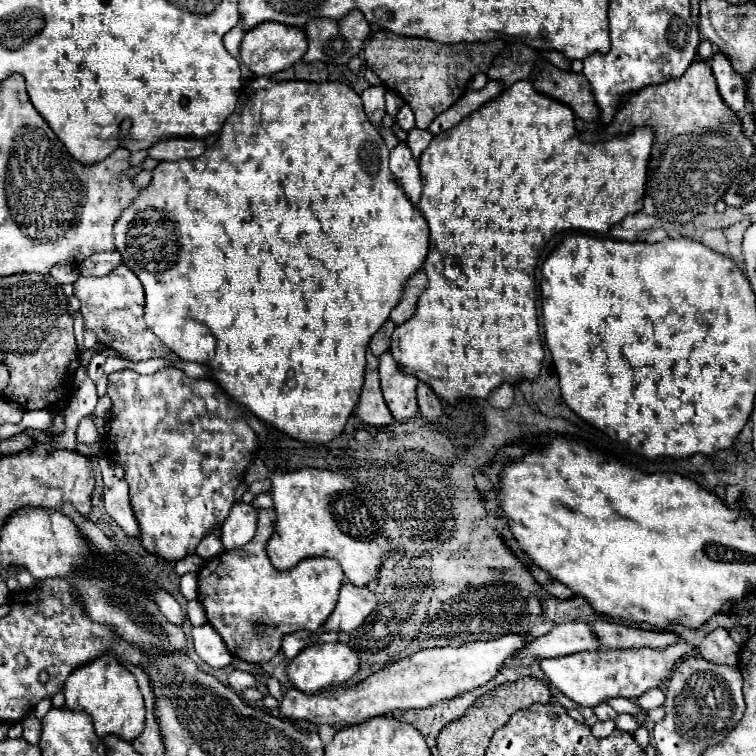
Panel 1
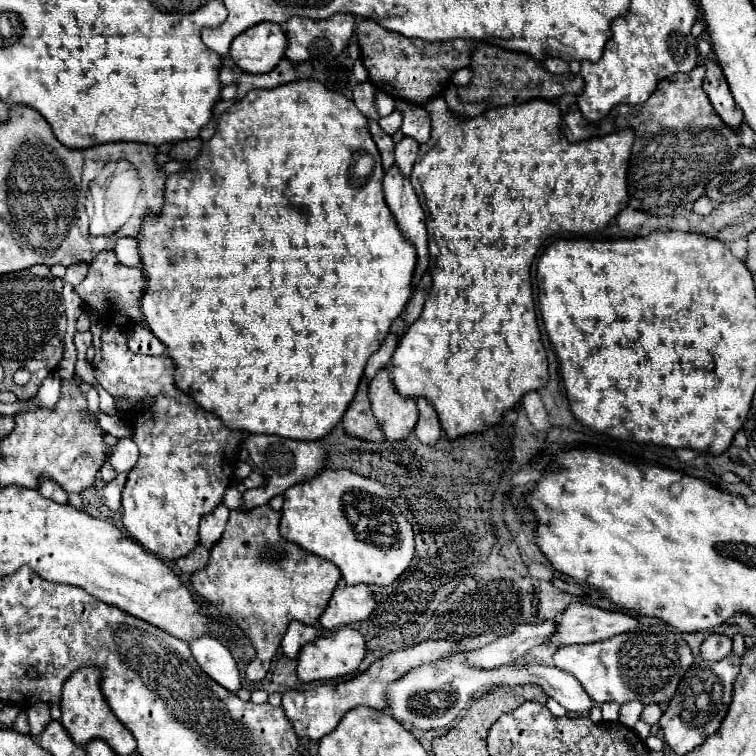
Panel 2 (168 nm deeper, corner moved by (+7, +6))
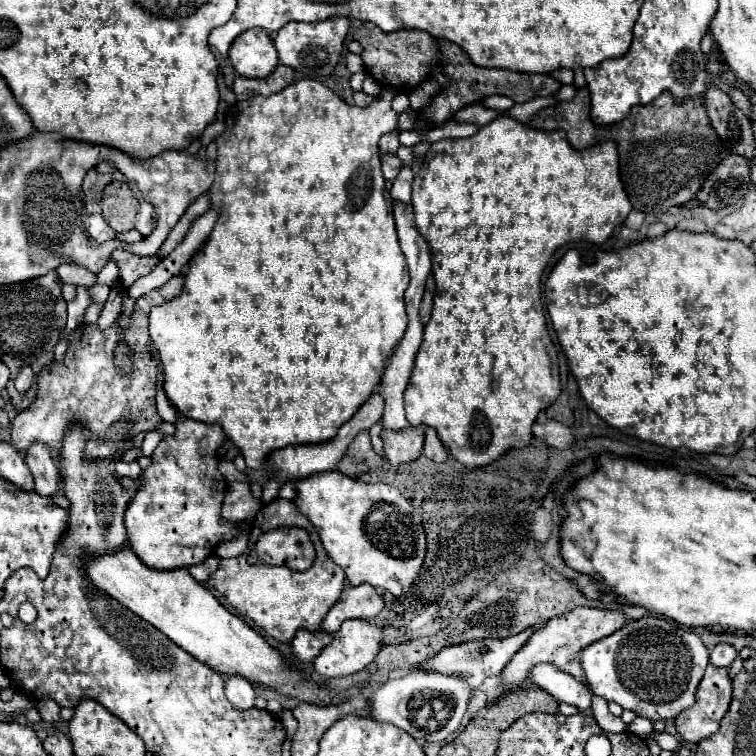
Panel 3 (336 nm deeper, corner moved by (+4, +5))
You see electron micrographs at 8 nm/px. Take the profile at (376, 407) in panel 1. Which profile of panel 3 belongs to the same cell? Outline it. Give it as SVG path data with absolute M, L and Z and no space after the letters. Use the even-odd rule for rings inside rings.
M360 431L360 435L356 435L352 443L348 445L348 451L336 465L336 471L350 475L350 477L358 477L378 467L382 467L382 457L374 453L368 431Z

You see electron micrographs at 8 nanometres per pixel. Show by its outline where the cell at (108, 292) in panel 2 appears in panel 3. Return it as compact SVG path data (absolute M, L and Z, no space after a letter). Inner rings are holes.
M118 249L112 253L112 259L118 263L120 267L120 275L122 275L122 285L124 287L130 287L136 279L148 275L160 261L160 253L156 255L136 255L136 253L130 253L130 251L124 251L124 249Z

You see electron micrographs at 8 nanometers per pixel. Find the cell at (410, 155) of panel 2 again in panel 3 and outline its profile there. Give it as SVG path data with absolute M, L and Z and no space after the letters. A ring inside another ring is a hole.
M402 167L400 175L396 177L392 189L390 189L390 197L392 201L398 201L398 203L404 203L404 205L410 205L410 187L412 187L412 169L410 167Z

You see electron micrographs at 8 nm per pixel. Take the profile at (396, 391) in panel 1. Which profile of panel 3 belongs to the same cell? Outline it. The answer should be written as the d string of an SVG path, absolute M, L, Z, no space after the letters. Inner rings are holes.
M406 427L404 431L382 431L384 453L392 465L416 461L424 449L426 429Z

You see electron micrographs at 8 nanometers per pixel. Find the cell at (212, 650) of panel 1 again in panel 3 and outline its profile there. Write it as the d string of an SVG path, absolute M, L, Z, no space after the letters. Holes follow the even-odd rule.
M226 675L224 681L226 681L226 697L236 709L240 711L254 709L254 697L256 697L254 687L246 679L238 675Z

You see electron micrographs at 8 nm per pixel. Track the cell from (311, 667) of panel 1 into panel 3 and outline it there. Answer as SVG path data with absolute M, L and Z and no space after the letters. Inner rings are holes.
M348 619L342 627L334 633L334 641L324 647L324 651L314 659L314 671L326 679L330 677L344 677L368 667L378 651L382 649L382 631L374 623L366 619Z

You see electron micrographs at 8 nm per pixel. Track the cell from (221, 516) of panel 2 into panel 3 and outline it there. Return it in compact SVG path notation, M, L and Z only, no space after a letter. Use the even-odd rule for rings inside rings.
M234 481L224 497L222 515L224 519L232 519L234 523L254 517L262 507L260 499L254 499L250 493L250 481Z

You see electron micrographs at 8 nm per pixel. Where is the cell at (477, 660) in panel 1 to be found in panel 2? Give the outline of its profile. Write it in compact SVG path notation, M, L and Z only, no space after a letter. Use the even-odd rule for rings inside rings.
M423 640L417 646L385 654L383 658L373 662L363 674L359 674L351 680L339 682L339 684L321 684L321 686L309 688L309 690L287 690L283 694L283 710L285 710L287 718L293 722L295 732L299 734L301 740L307 742L307 736L309 736L311 742L317 742L325 734L329 734L349 710L353 710L357 706L369 706L369 708L375 708L375 710L385 710L387 708L387 688L389 688L389 684L403 678L405 674L409 674L417 666L447 660L455 652L457 652L455 642Z

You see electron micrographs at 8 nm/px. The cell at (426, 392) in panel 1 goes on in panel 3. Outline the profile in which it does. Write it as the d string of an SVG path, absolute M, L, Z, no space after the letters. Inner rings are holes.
M426 429L426 443L424 443L424 451L428 453L428 459L436 461L436 463L444 463L448 457L448 451L444 449L444 445L440 443L438 435L434 429Z

